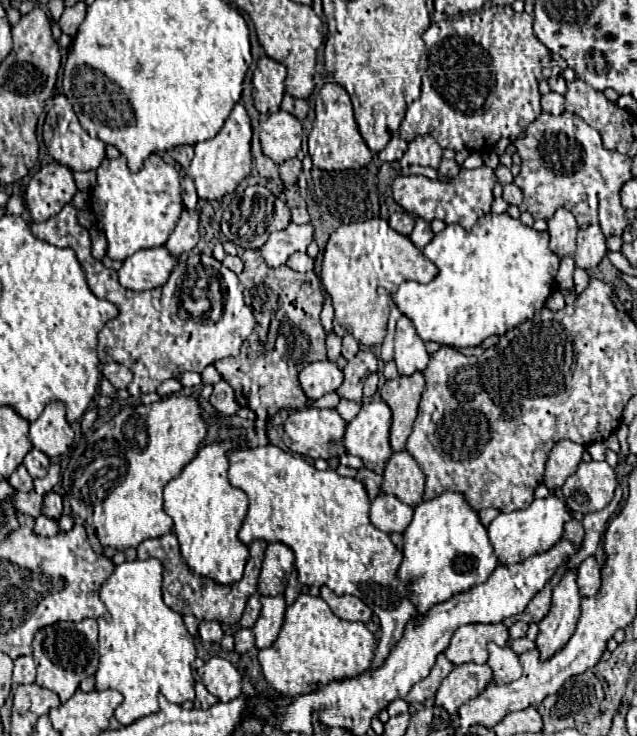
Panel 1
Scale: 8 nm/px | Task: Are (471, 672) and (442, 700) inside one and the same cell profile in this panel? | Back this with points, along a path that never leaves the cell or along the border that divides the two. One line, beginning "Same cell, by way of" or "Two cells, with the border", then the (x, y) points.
Same cell, by way of (452, 677)

